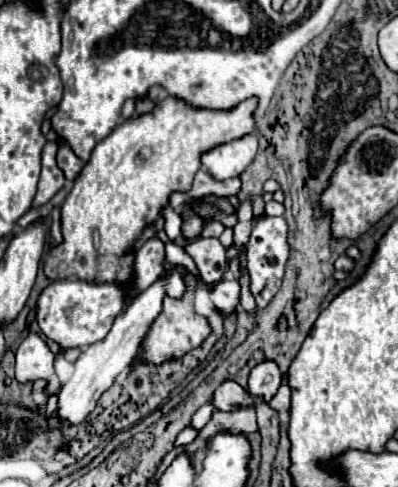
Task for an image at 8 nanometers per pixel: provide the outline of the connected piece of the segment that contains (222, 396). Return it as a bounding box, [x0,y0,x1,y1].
[213,381,253,411]

